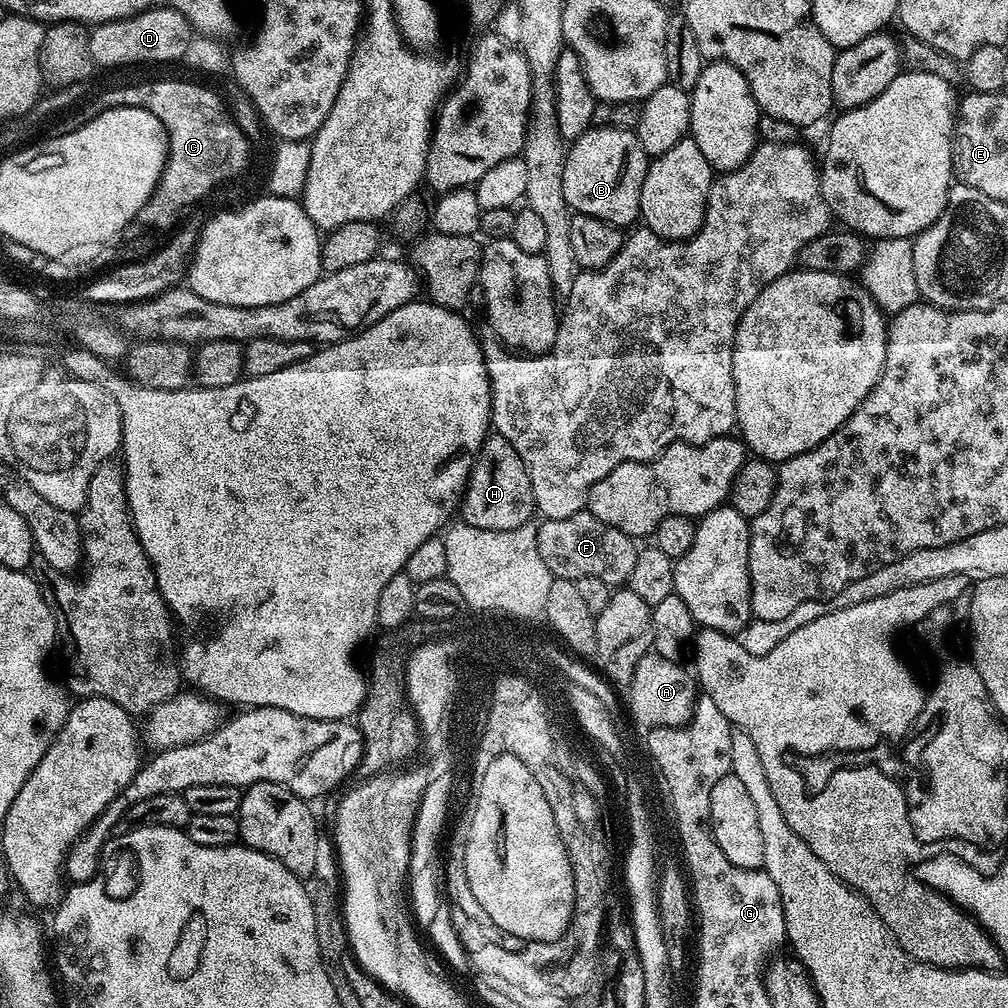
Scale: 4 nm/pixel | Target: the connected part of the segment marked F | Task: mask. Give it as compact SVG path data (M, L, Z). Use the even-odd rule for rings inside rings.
M587 510L570 518L544 520L536 529L536 537L542 562L546 562L553 577L561 580L602 578L609 586L624 586L634 570L637 541L614 526L606 526L606 522L594 518Z

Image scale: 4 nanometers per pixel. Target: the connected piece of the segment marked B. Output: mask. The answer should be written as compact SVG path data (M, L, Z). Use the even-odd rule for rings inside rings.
M591 127L571 141L564 157L562 194L566 194L573 213L598 218L624 230L640 220L642 182L648 173L650 158L642 150L635 131L620 127Z

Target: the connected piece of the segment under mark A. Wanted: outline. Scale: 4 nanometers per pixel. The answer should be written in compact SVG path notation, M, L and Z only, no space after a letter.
M655 650L647 652L638 662L631 683L627 685L630 716L639 716L653 726L681 728L692 717L698 699L698 684L693 673L684 669L683 663L662 658Z

